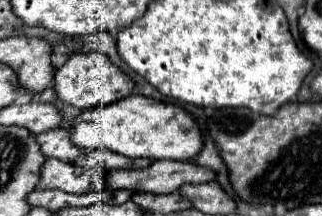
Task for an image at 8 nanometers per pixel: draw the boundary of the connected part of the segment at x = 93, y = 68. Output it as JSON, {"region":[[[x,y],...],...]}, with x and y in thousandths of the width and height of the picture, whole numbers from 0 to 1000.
{"region":[[[276,236],[276,245],[233,245],[208,273],[202,301],[171,310],[165,329],[165,412],[183,440],[183,458],[208,486],[245,495],[245,505],[283,505],[283,495],[320,495],[351,468],[370,468],[413,421],[413,375],[382,347],[370,310],[357,310],[320,245]]]}

